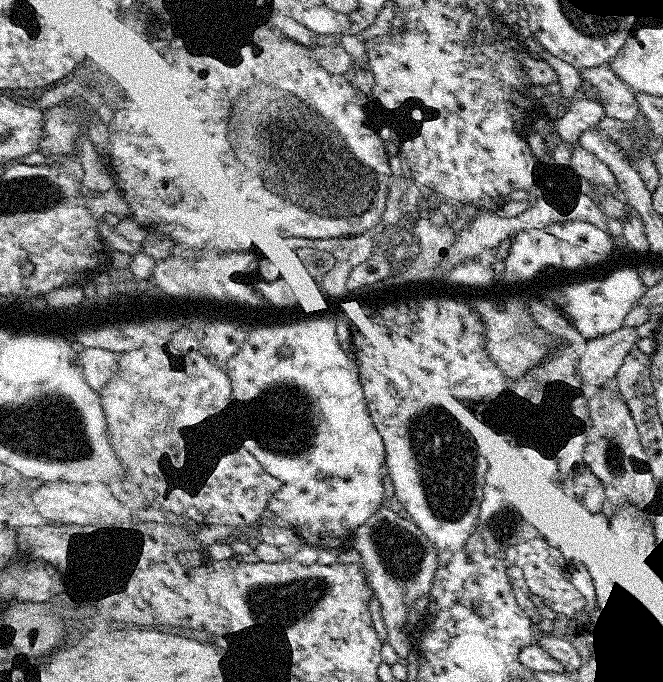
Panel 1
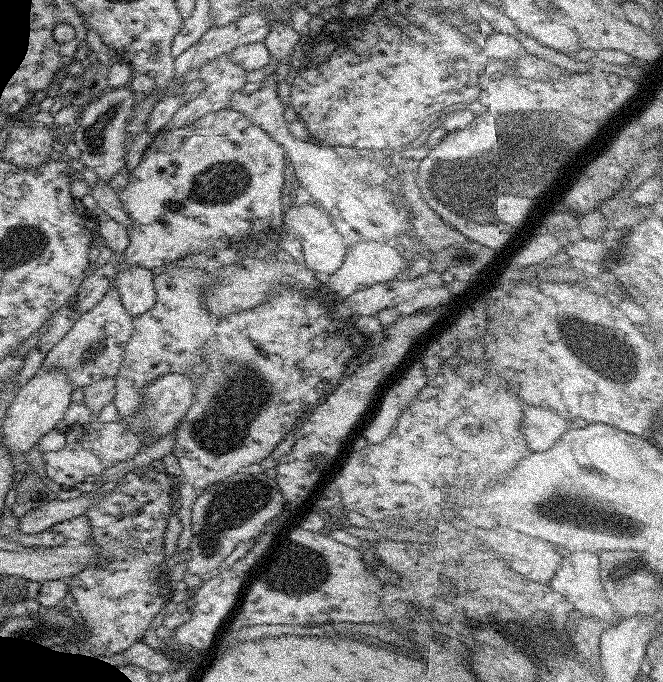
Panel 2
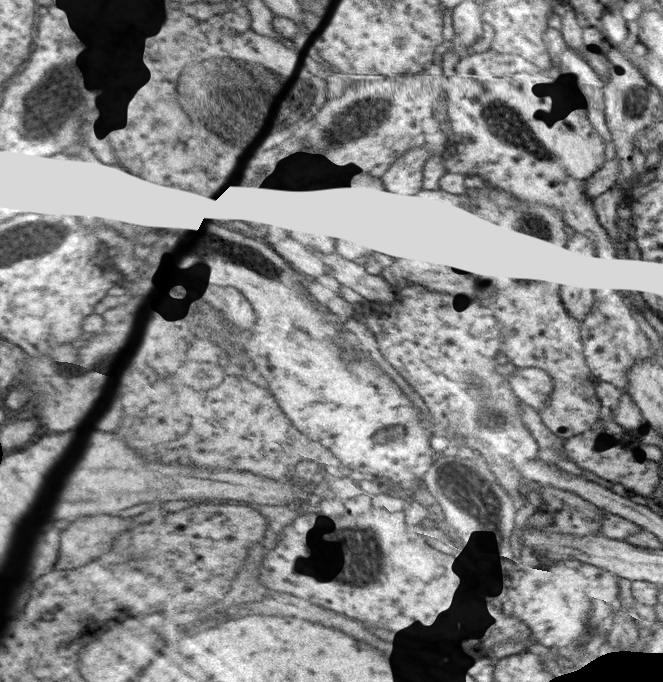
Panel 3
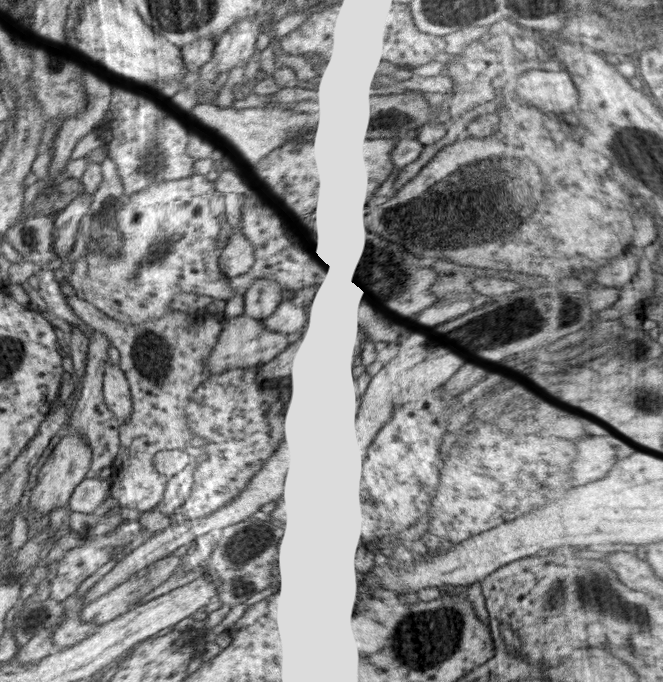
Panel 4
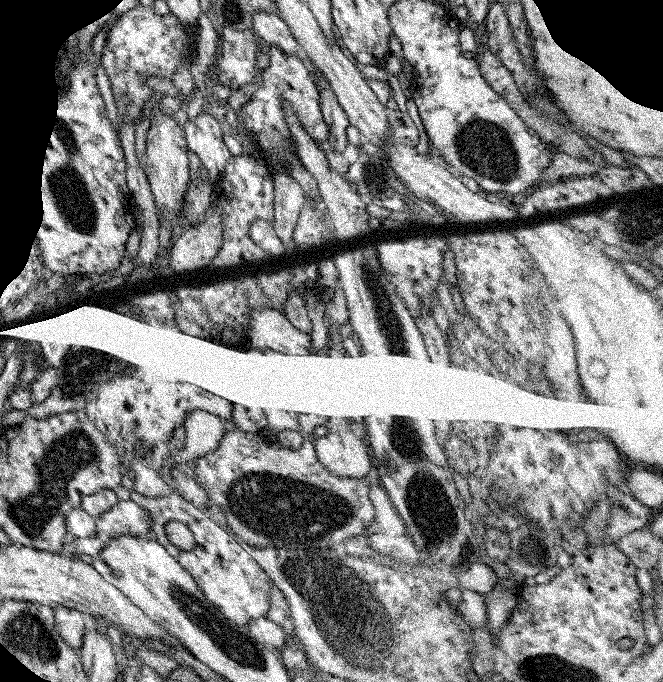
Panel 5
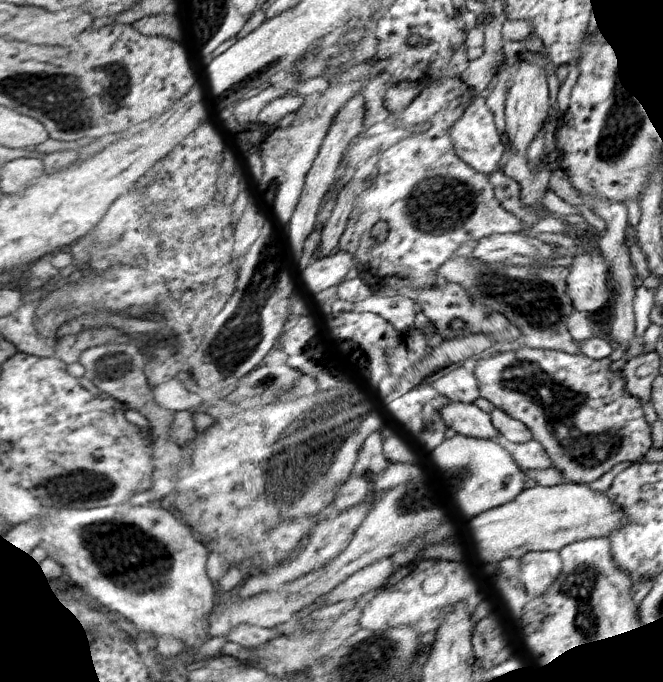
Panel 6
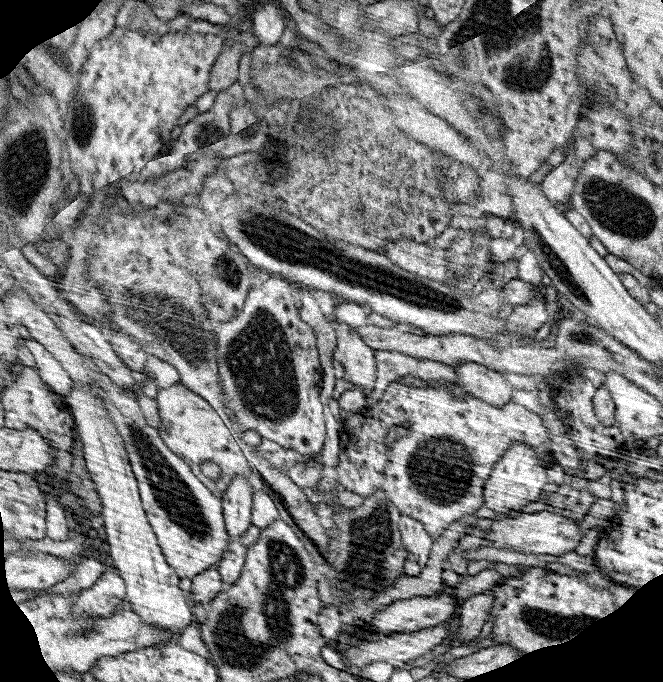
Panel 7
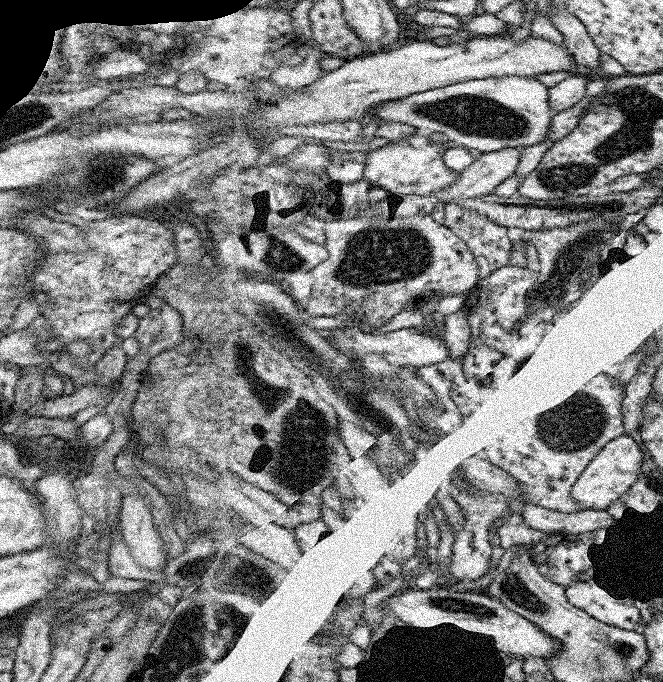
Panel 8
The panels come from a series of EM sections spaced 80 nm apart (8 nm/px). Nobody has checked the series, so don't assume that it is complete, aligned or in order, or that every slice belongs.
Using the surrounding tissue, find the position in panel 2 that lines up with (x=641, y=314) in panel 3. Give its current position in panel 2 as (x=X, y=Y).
(x=74, y=311)

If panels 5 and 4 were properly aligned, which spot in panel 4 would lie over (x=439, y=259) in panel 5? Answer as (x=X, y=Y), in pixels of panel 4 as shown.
(x=429, y=468)

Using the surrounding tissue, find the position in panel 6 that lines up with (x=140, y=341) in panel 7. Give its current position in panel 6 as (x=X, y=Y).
(x=331, y=475)

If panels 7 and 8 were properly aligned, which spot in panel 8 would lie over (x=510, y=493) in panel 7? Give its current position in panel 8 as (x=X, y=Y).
(x=626, y=458)

